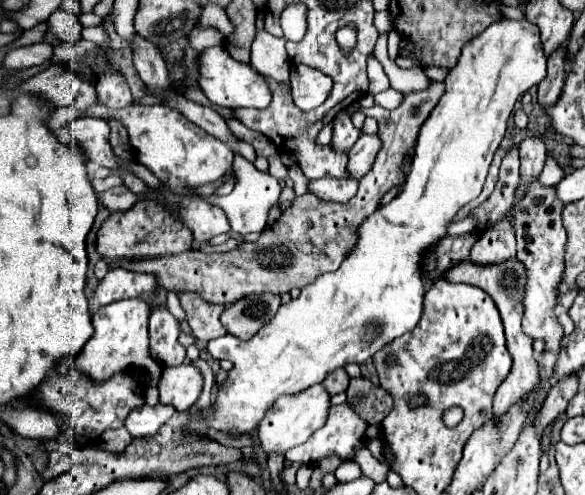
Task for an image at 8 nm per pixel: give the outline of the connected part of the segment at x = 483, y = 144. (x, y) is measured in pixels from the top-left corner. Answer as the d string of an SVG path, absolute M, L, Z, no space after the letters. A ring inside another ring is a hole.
M498 19L484 33L468 41L456 67L444 81L446 93L420 127L410 173L400 195L396 195L392 203L378 207L376 213L360 225L360 241L338 271L320 275L312 285L302 289L298 299L280 305L274 319L264 325L260 333L248 341L240 341L232 335L208 341L208 353L216 359L230 359L234 367L228 371L226 381L218 387L216 403L196 415L190 413L184 429L198 437L210 437L210 431L226 433L230 437L252 433L280 395L296 395L310 385L322 383L326 375L338 367L364 363L396 337L412 331L420 319L424 299L424 275L420 267L422 253L446 235L446 223L452 221L458 209L480 195L492 155L500 147L516 99L542 77L546 77L546 57L540 43L540 29L528 19Z

